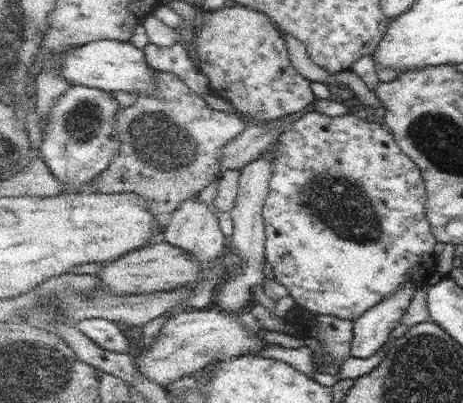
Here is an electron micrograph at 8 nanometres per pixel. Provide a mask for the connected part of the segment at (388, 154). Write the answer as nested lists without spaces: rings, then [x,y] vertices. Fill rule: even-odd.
[[[352,105],[347,114],[336,117],[316,110],[308,111],[287,127],[277,148],[277,164],[264,217],[267,226],[267,260],[273,266],[276,279],[288,287],[297,305],[306,306],[314,314],[337,314],[338,317],[356,322],[376,305],[394,297],[394,293],[404,289],[410,281],[414,281],[418,288],[425,286],[430,276],[436,273],[434,245],[438,241],[434,239],[433,231],[430,231],[425,178],[421,168],[413,158],[406,155],[394,134],[384,129],[380,121],[368,121],[358,114],[354,115],[354,110],[355,105]]]

